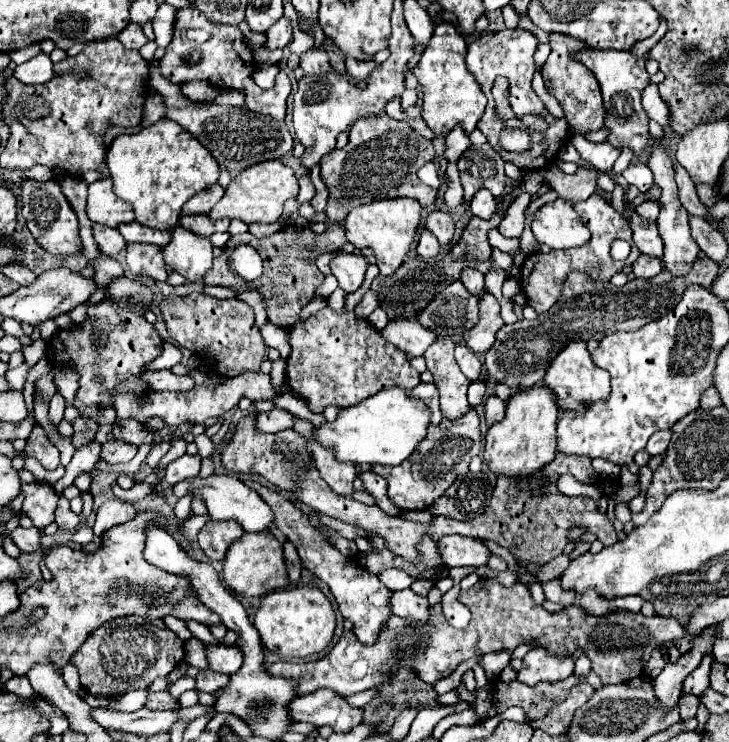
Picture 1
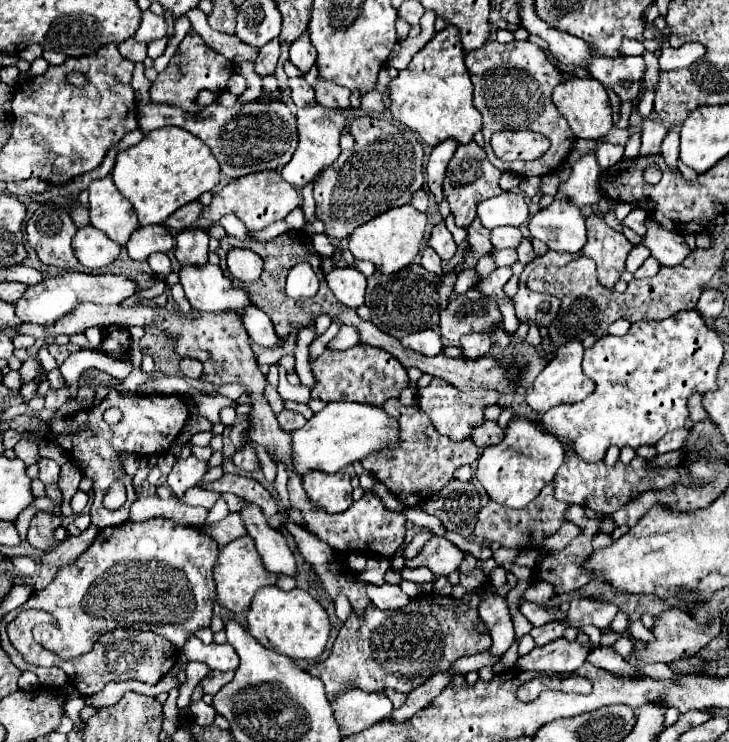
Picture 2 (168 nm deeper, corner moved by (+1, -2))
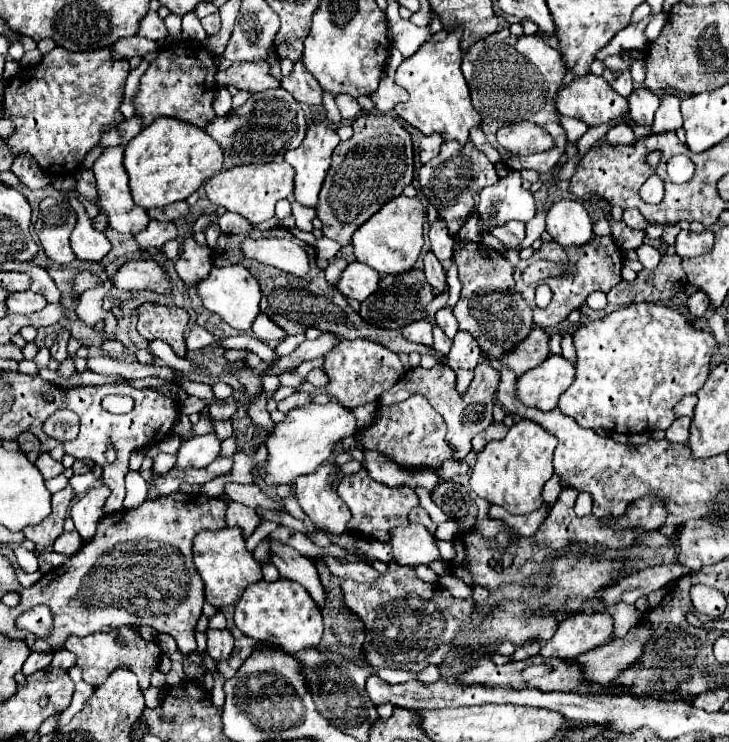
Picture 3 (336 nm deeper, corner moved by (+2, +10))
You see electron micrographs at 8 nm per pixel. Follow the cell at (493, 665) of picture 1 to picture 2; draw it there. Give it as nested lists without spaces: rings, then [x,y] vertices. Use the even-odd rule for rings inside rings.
[[[490,582],[482,590],[486,592],[486,598],[482,600],[478,612],[480,612],[480,618],[488,626],[488,632],[492,636],[490,653],[494,656],[502,656],[510,648],[510,644],[514,642],[514,628],[512,628],[510,610],[506,606],[506,598],[492,594]]]

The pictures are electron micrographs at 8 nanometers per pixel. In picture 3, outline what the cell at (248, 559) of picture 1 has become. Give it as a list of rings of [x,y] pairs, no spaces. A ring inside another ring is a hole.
[[[239,528],[201,530],[193,538],[193,562],[205,584],[205,598],[215,608],[235,604],[243,590],[261,580],[261,564],[245,548],[245,538]]]

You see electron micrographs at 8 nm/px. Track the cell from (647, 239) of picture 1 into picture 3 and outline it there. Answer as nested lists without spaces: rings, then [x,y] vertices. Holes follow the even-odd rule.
[[[681,230],[675,240],[676,253],[681,258],[695,258],[713,248],[713,232],[703,230],[701,233]]]

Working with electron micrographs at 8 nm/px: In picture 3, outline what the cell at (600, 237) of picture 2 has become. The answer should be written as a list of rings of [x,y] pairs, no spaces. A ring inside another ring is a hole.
[[[601,236],[601,238],[593,238],[589,244],[585,246],[569,246],[563,248],[557,242],[545,242],[539,250],[535,250],[531,260],[553,260],[553,262],[561,262],[565,265],[564,278],[548,279],[548,286],[553,292],[551,304],[547,308],[537,308],[535,304],[535,286],[527,286],[521,278],[523,270],[527,268],[527,260],[521,260],[515,268],[515,282],[517,282],[517,290],[523,294],[523,298],[533,306],[533,320],[539,328],[549,328],[553,324],[559,324],[563,320],[567,320],[569,312],[579,310],[587,296],[595,290],[601,292],[609,292],[617,282],[621,282],[621,266],[623,266],[623,252],[621,248],[615,244],[613,236]]]

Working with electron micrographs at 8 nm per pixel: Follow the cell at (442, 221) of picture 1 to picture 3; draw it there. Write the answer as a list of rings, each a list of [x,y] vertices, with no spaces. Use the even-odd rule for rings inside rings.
[[[435,220],[435,224],[433,224],[431,230],[429,230],[429,240],[431,240],[431,250],[433,250],[433,254],[435,254],[441,262],[451,260],[455,240],[449,236],[449,232],[447,232],[447,228],[445,228],[445,222]]]

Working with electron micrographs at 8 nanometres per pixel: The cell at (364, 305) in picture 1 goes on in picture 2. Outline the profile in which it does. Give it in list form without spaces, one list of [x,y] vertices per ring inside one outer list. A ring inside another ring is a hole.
[[[342,326],[340,332],[336,334],[336,338],[330,340],[330,348],[336,348],[336,350],[346,350],[346,348],[352,348],[356,346],[360,340],[358,340],[358,330],[356,328],[350,328],[350,326]]]

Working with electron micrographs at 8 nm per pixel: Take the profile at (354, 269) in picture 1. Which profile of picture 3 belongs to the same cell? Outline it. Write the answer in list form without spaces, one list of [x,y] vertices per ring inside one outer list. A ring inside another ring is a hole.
[[[353,262],[345,268],[341,280],[337,282],[337,288],[345,298],[363,302],[367,296],[371,296],[377,290],[377,280],[381,280],[381,274],[377,274],[367,264]]]

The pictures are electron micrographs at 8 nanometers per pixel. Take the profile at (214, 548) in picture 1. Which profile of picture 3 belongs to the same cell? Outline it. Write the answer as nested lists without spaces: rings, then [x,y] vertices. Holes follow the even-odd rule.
[[[229,502],[229,506],[227,506],[227,526],[241,528],[243,536],[249,538],[255,532],[255,528],[259,526],[259,522],[261,522],[261,518],[257,516],[257,512],[253,508],[247,508],[239,502]]]

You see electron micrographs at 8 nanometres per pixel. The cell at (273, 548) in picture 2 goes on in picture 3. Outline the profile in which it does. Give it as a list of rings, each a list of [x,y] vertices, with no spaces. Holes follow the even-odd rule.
[[[271,540],[271,552],[273,552],[271,562],[277,566],[279,574],[283,578],[299,582],[309,592],[313,602],[319,608],[323,608],[327,596],[325,596],[325,590],[323,590],[323,584],[319,580],[315,564],[309,558],[301,556],[295,548],[291,548],[287,544],[281,544],[277,540]]]

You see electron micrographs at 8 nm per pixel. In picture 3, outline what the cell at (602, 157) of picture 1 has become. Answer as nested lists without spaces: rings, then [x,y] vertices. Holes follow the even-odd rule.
[[[619,124],[605,134],[605,140],[609,140],[611,144],[633,144],[635,134],[633,134],[633,128],[629,124]]]

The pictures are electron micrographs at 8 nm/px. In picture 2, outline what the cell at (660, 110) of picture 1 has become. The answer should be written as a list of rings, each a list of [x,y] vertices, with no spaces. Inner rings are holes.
[[[650,52],[644,54],[646,60],[646,74],[644,74],[644,84],[648,90],[654,90],[654,86],[658,84],[658,76],[660,76],[660,68],[658,68],[658,58]]]

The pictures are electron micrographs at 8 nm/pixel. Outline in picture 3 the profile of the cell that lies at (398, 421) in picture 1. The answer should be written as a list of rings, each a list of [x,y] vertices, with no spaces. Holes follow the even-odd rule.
[[[331,400],[327,402],[325,406],[321,404],[305,404],[301,408],[293,408],[289,414],[285,414],[285,418],[281,422],[275,424],[273,432],[267,434],[265,438],[265,446],[267,446],[267,460],[257,468],[257,474],[263,478],[263,482],[267,486],[281,486],[281,484],[293,484],[293,480],[301,474],[311,474],[315,472],[317,466],[321,466],[323,462],[329,462],[329,458],[333,456],[333,448],[337,442],[341,442],[345,436],[351,436],[355,434],[357,430],[357,424],[355,424],[355,418],[351,414],[351,410],[347,410],[345,406],[341,406],[337,400]]]

